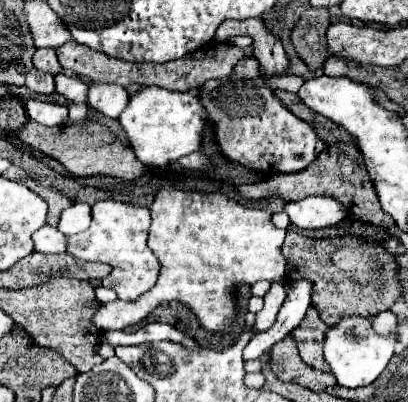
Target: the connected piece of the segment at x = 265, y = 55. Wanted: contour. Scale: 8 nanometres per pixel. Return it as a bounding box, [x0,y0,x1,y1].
[216,19,290,75]

